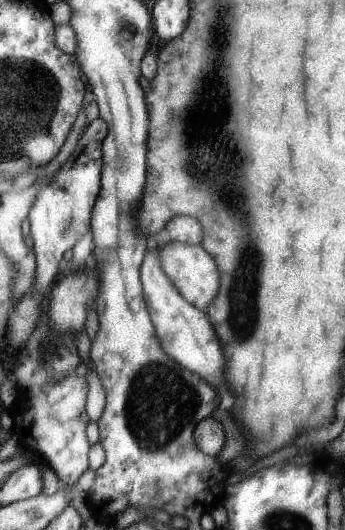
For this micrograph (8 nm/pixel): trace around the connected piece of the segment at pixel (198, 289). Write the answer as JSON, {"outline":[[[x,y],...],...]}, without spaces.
{"outline":[[[168,239],[166,241],[168,242],[157,247],[164,272],[190,304],[196,305],[205,312],[218,290],[220,274],[218,274],[218,268],[216,268],[218,265],[215,263],[215,259],[200,243],[188,244]]]}

